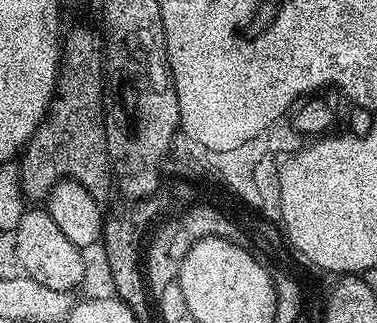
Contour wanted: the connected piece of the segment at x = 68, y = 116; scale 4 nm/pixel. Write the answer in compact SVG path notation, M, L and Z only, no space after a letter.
M81 26L64 35L61 50L61 72L57 76L57 91L53 93L53 103L45 114L45 119L33 133L33 139L25 145L19 158L21 175L21 192L30 203L41 204L48 199L55 184L62 180L72 180L83 184L91 196L105 200L115 190L114 166L110 161L105 124L105 51L103 34L100 29L92 30L89 26Z

